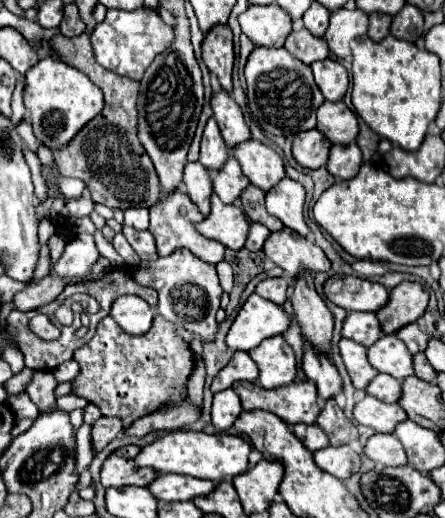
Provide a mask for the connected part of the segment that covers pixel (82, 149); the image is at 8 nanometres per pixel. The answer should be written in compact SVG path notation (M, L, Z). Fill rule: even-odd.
M86 32L74 38L66 38L58 34L48 42L48 46L54 50L56 56L60 56L60 60L84 72L102 90L104 108L72 138L72 144L66 144L64 148L52 152L56 162L54 168L42 166L42 178L48 184L48 196L44 202L36 206L36 218L44 220L50 216L50 208L54 204L52 192L60 194L60 184L58 184L60 178L84 180L92 194L92 200L106 204L110 208L130 208L130 206L150 208L152 204L156 204L160 196L160 180L156 176L152 160L148 158L146 150L138 140L138 112L136 112L138 82L128 80L124 76L116 76L116 72L108 72L106 68L102 68L94 60L90 38Z

